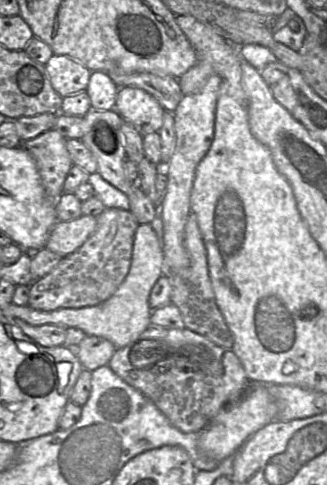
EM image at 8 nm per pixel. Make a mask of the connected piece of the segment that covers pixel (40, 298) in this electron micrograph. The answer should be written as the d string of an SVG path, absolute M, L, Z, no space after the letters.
M106 208L96 216L96 228L74 252L29 285L28 306L41 311L95 306L110 298L130 268L134 235L139 225L130 210Z

